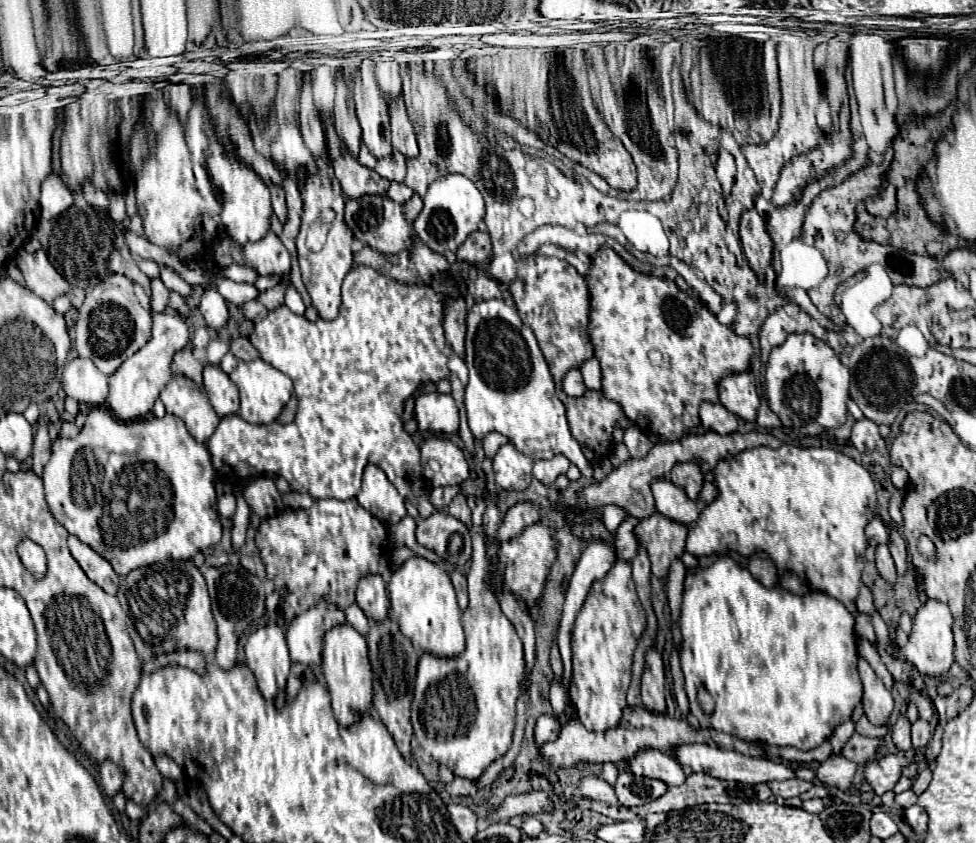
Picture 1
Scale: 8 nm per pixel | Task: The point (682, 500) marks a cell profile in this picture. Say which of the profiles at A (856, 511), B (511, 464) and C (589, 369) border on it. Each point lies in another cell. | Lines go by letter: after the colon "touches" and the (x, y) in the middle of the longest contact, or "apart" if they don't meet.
A: touches (697, 519)
B: apart
C: apart

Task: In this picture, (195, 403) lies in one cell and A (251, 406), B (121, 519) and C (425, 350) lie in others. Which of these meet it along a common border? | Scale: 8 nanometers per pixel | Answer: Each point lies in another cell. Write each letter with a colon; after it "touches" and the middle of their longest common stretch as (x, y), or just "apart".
A: apart
B: touches (186, 427)
C: touches (214, 431)

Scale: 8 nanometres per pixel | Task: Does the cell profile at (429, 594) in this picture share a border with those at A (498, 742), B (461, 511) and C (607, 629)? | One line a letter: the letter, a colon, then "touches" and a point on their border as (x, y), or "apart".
A: touches (461, 651)
B: apart
C: apart

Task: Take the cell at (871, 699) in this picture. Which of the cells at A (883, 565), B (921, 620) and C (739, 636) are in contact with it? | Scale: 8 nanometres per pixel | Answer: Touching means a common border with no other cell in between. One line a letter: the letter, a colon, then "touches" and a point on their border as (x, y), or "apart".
A: apart
B: apart
C: touches (860, 679)

